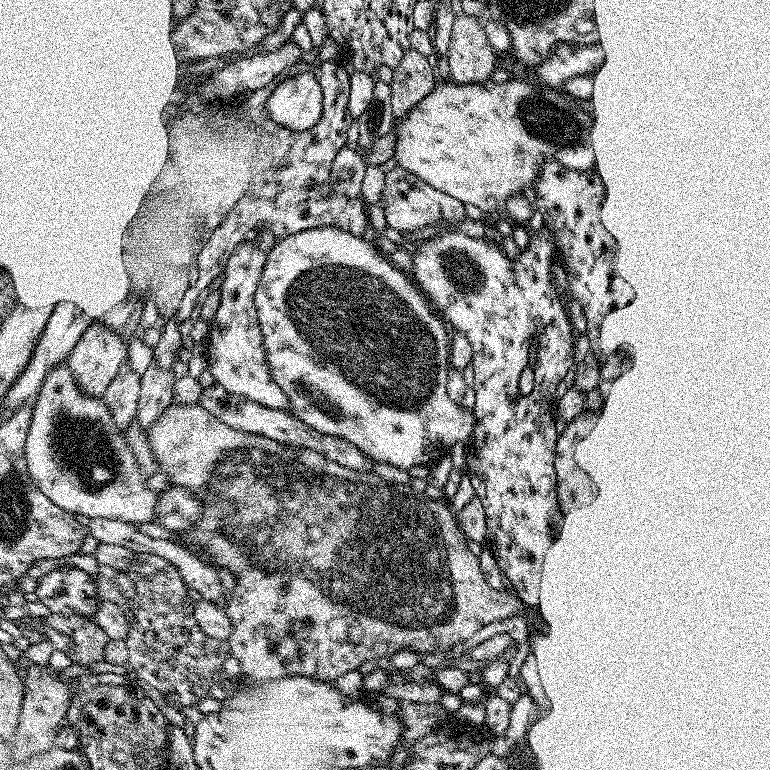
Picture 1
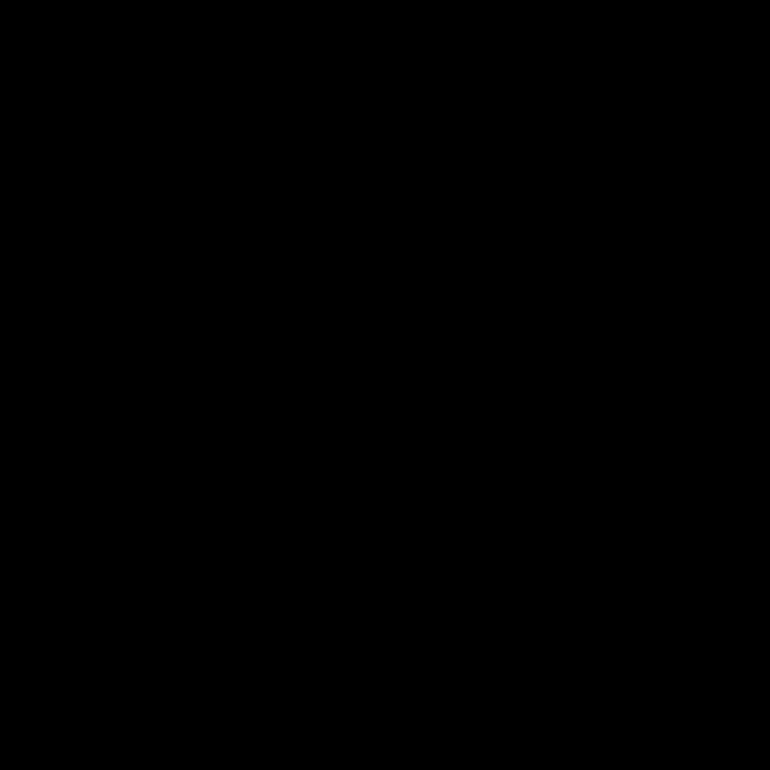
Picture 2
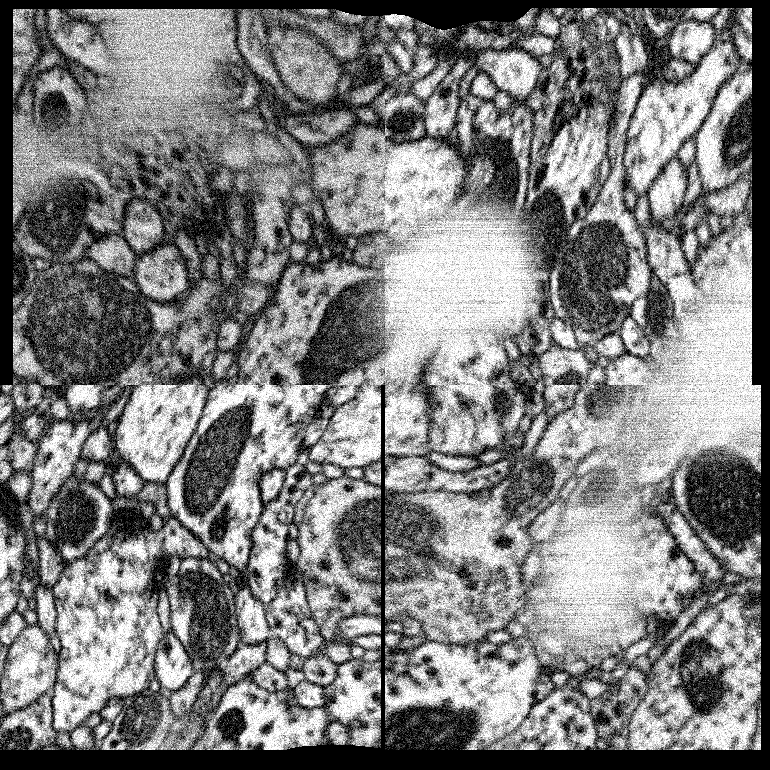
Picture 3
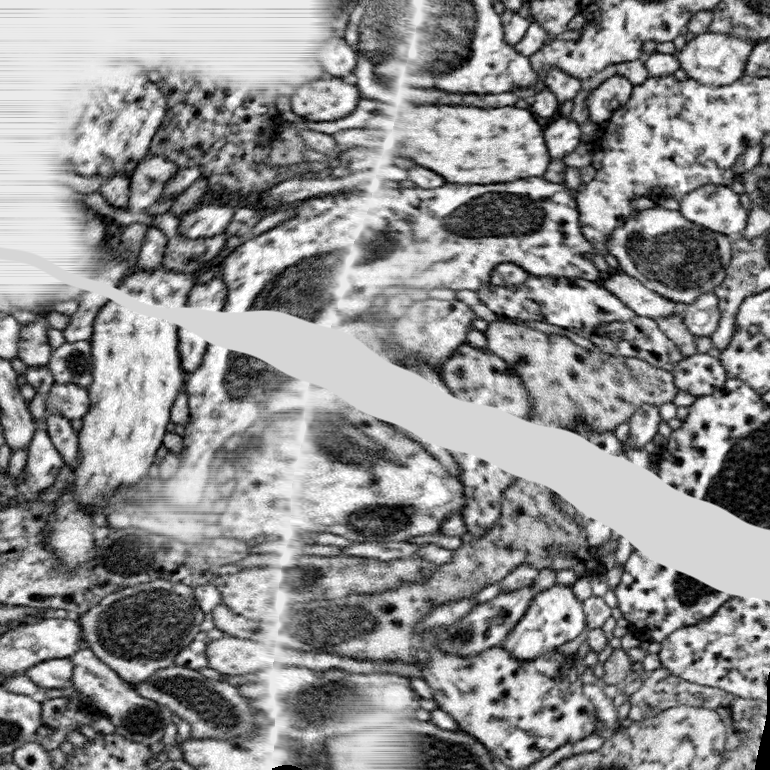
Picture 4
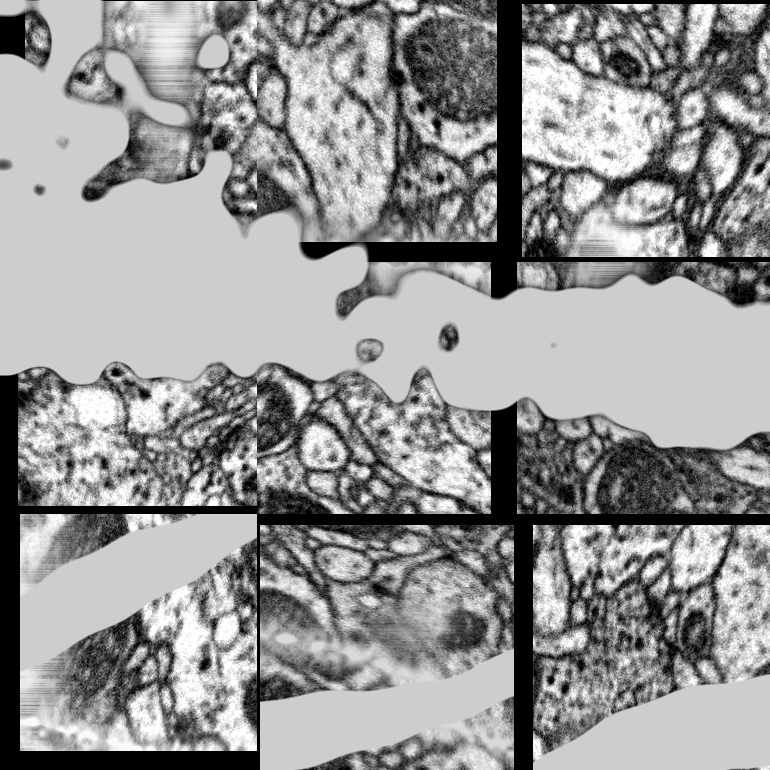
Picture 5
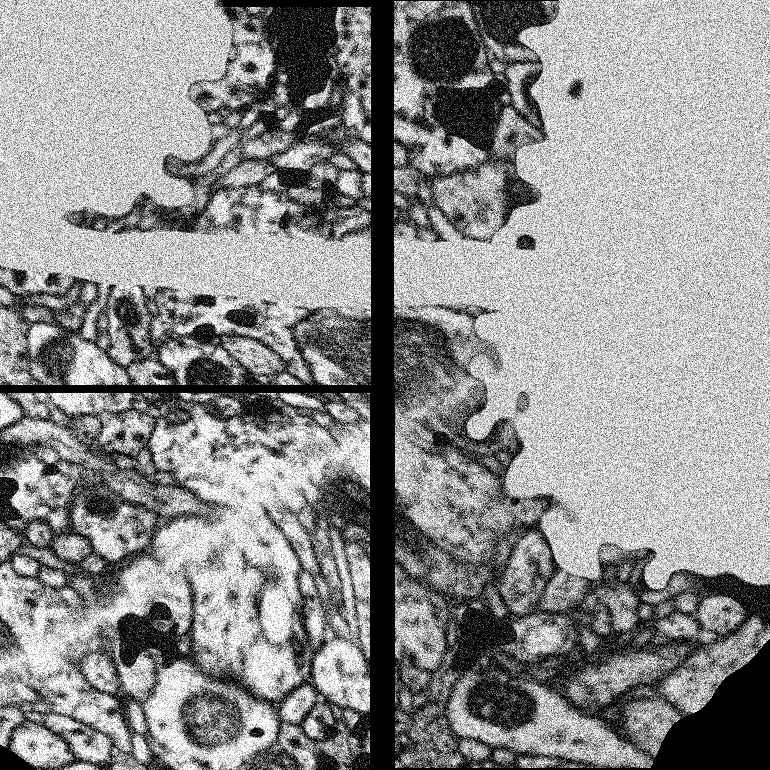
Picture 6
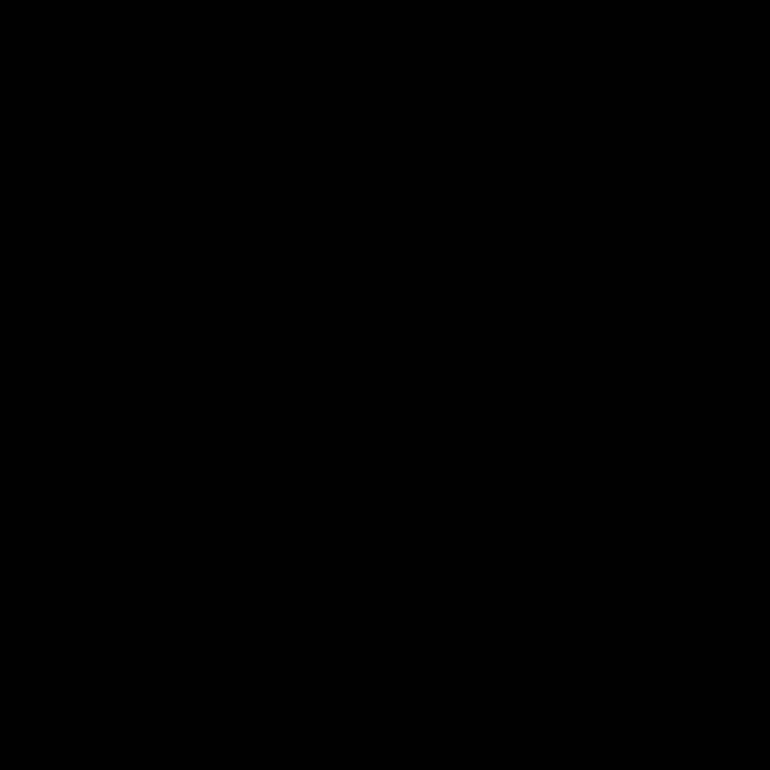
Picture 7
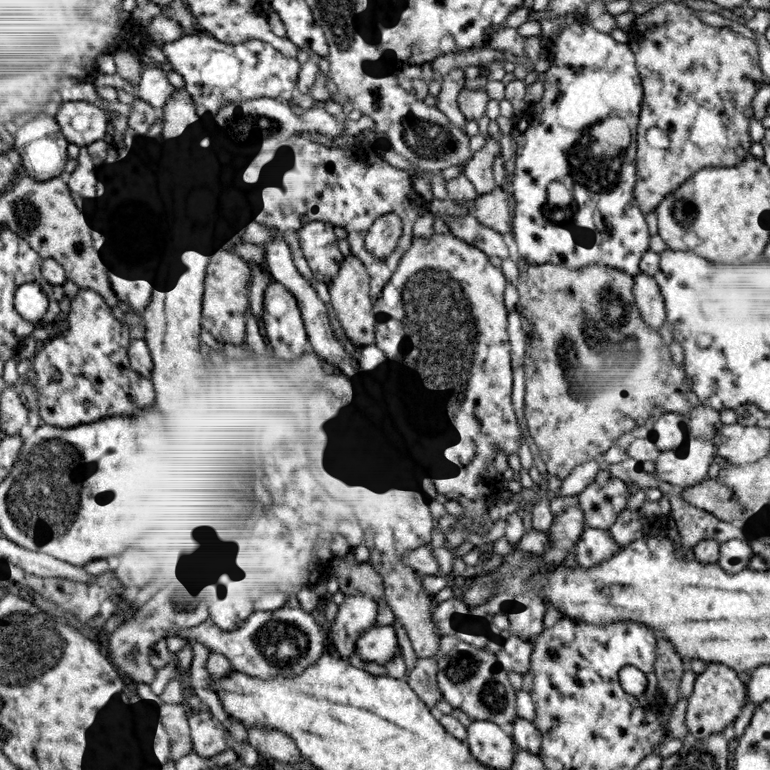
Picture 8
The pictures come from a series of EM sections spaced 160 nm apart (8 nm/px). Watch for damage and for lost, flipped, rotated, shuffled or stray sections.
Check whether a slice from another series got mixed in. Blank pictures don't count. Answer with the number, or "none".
none

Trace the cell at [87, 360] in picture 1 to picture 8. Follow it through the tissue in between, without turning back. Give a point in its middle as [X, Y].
[671, 430]

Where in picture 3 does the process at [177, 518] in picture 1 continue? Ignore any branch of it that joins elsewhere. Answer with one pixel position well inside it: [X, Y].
[543, 530]

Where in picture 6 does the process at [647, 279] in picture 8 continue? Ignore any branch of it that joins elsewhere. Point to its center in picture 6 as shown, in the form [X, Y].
[514, 136]

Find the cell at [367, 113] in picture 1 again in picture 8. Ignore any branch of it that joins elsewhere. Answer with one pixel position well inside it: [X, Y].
[470, 678]

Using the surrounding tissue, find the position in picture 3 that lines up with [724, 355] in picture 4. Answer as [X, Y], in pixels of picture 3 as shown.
[291, 679]

